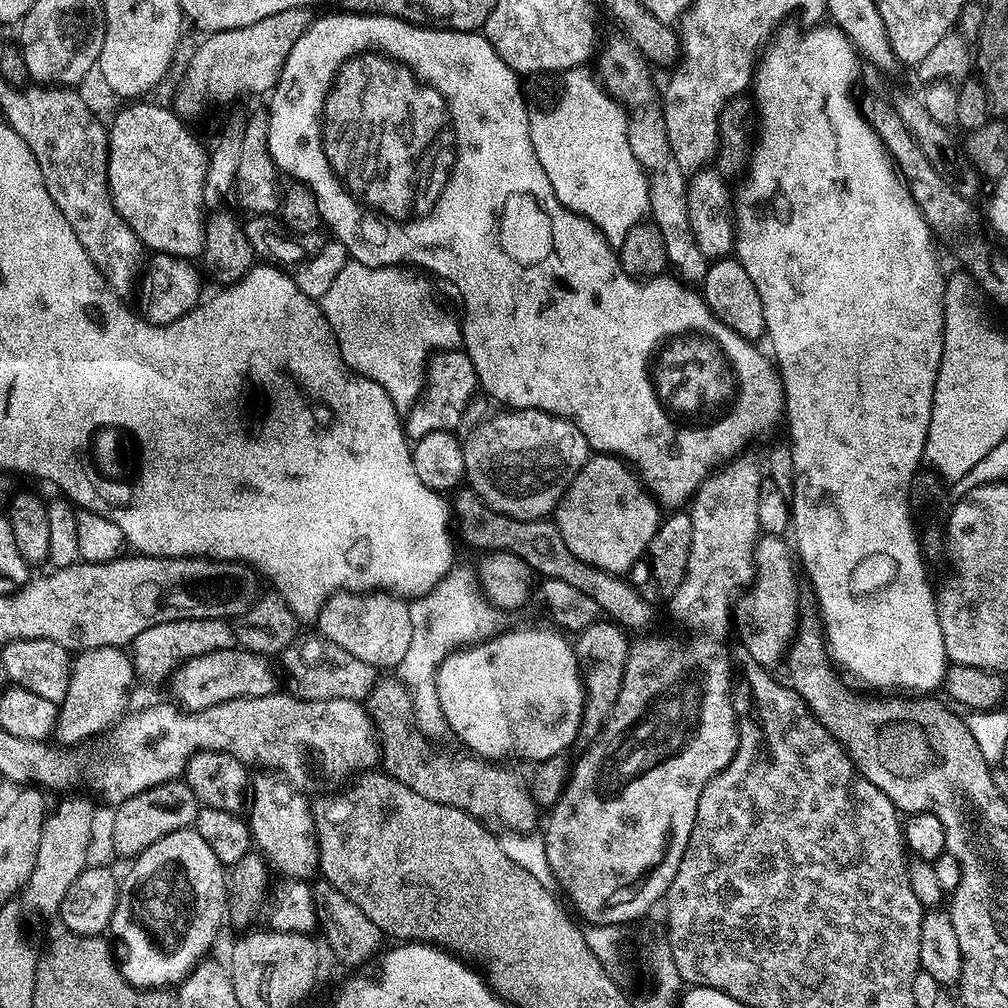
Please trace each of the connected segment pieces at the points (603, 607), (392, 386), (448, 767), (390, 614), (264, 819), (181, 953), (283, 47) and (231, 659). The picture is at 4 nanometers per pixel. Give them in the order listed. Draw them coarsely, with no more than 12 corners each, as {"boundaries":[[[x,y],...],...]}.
{"boundaries":[[[467,486],[454,528],[484,554],[513,552],[594,598],[625,630],[651,618],[627,579],[582,562],[551,519],[511,520]],[[349,259],[322,307],[397,410],[462,328],[425,277]],[[398,678],[366,707],[383,771],[414,794],[514,830],[537,827],[519,775],[443,756],[414,727]],[[383,590],[336,592],[319,635],[377,670],[399,669],[410,610]],[[255,775],[246,816],[264,860],[296,882],[320,866],[309,797]],[[192,828],[129,864],[108,923],[133,988],[179,985],[226,924]],[[312,8],[205,35],[176,88],[189,118],[275,88]],[[239,646],[196,656],[171,677],[193,711],[277,691],[269,657]]]}

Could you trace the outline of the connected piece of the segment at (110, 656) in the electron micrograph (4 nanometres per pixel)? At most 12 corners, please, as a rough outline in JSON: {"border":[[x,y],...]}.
{"border":[[94,647],[71,661],[55,739],[76,746],[129,707],[131,655]]}

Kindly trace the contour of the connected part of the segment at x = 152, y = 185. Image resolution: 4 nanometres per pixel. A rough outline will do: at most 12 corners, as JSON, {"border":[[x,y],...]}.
{"border":[[171,107],[108,128],[108,189],[153,253],[204,251],[206,148]]}

